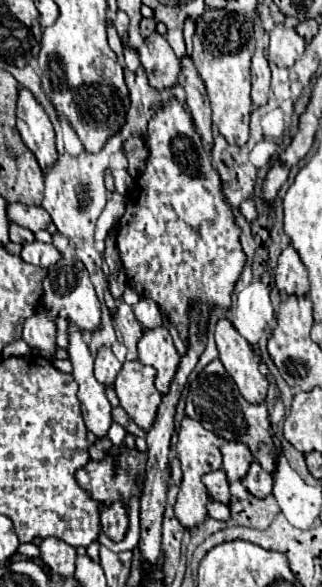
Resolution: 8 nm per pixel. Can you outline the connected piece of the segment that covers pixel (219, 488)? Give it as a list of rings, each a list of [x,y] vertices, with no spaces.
[[[222,469],[206,473],[206,475],[202,477],[202,483],[206,485],[208,495],[210,495],[214,501],[220,501],[220,503],[228,503],[228,501],[230,501],[228,481],[226,481],[226,473],[222,473]]]

